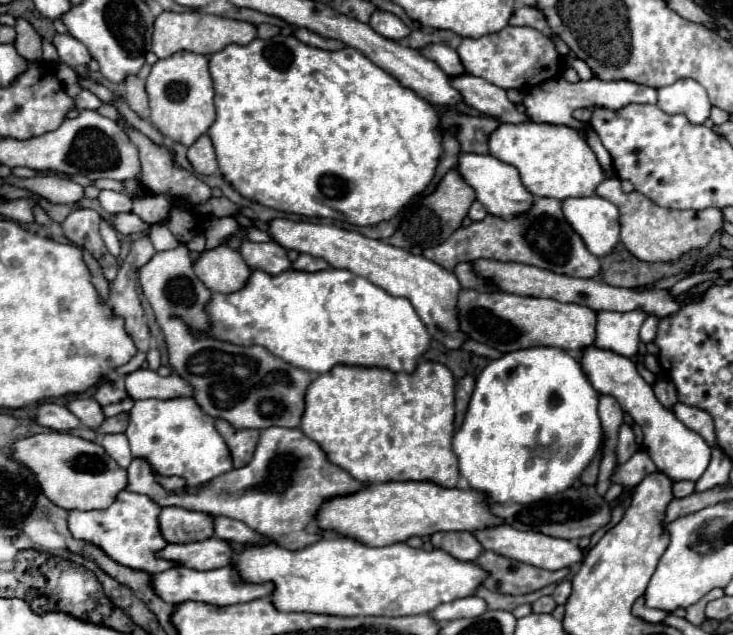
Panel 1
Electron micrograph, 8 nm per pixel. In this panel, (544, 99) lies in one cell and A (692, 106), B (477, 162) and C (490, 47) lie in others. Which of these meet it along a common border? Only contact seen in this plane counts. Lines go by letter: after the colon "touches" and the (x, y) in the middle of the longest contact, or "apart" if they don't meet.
A: touches (656, 96)
B: apart
C: touches (542, 81)

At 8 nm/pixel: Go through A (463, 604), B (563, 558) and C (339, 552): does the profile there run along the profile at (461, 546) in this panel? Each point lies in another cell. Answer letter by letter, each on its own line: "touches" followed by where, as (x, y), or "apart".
A: apart
B: touches (478, 541)
C: touches (453, 555)

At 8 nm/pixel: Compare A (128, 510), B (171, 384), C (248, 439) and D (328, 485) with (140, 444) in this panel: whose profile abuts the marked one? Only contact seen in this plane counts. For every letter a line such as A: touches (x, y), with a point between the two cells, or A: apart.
A: apart
B: touches (165, 398)
C: touches (225, 441)
D: touches (209, 480)

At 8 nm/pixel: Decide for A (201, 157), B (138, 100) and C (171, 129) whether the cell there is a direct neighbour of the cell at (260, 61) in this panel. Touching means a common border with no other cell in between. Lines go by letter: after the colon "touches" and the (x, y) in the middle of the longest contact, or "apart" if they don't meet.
A: touches (214, 151)
B: apart
C: touches (213, 94)

